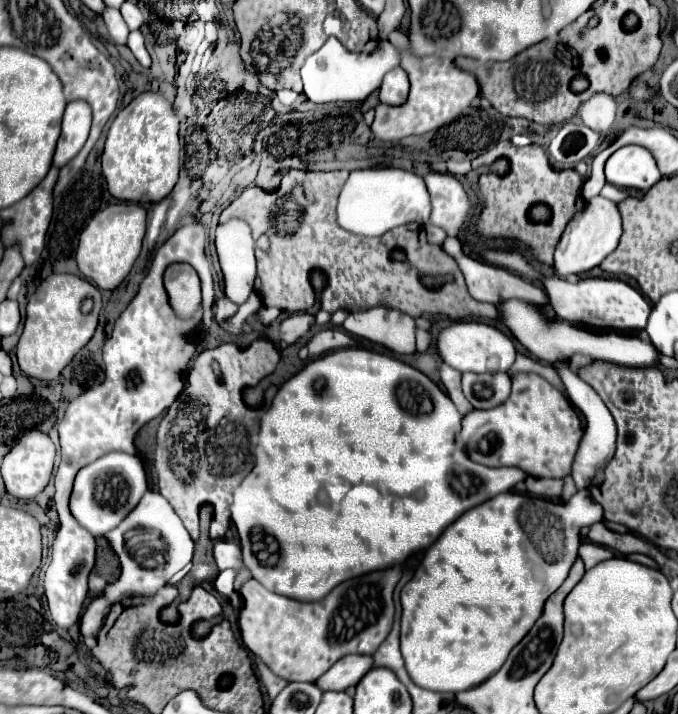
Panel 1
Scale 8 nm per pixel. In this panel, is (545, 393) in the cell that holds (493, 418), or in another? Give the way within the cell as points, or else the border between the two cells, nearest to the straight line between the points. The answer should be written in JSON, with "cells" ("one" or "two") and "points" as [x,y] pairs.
{"cells":"one","points":[[535,424],[548,401]]}

